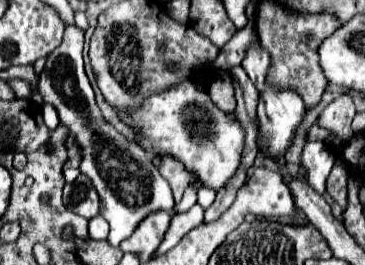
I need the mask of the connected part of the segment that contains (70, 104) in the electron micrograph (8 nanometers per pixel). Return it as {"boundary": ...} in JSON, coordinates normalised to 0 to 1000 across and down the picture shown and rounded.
{"boundary":[[[189,94],[178,102],[173,162],[134,208],[123,260],[112,268],[107,351],[123,389],[140,389],[167,464],[178,464],[195,502],[211,509],[211,547],[227,570],[222,653],[249,668],[255,706],[277,743],[277,811],[299,834],[304,872],[293,909],[310,932],[326,932],[364,864],[425,796],[468,796],[474,789],[474,736],[463,691],[441,668],[436,638],[419,623],[414,585],[375,555],[375,540],[348,532],[310,472],[288,464],[277,419],[260,389],[255,336],[227,260],[227,125]]]}

